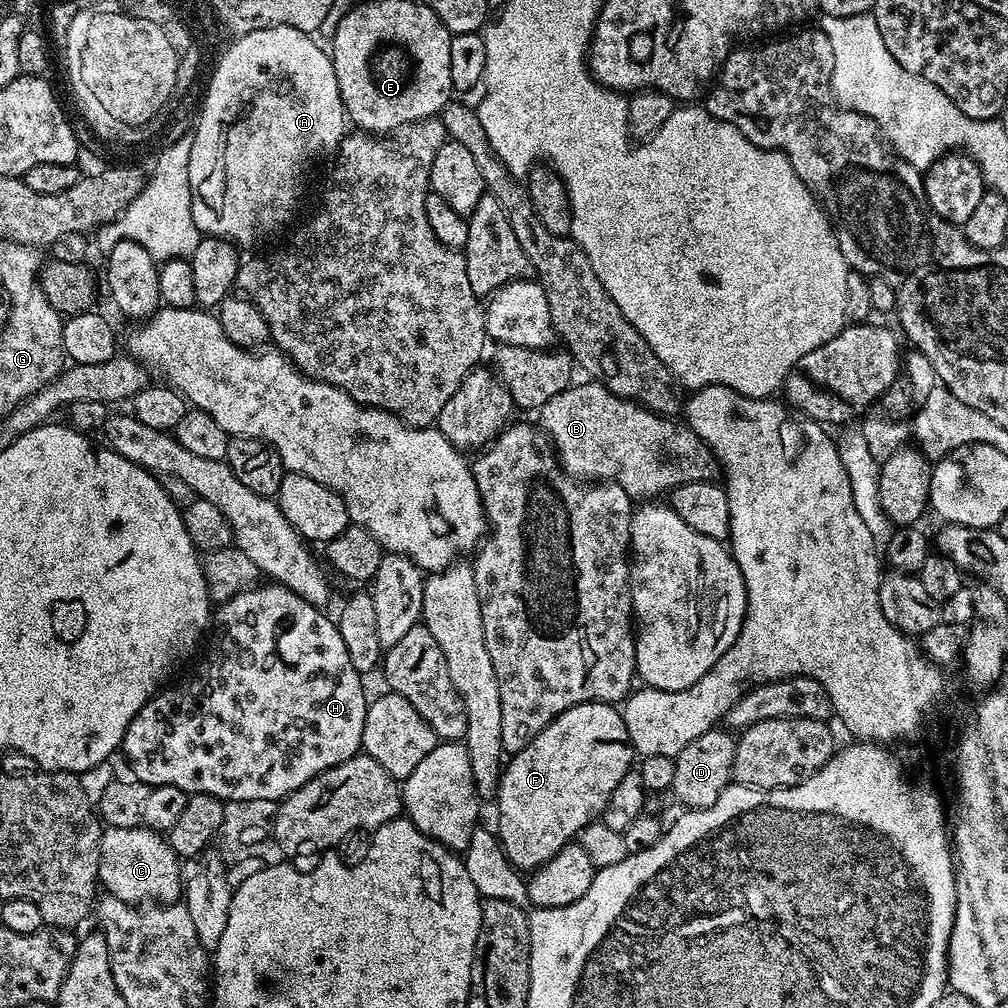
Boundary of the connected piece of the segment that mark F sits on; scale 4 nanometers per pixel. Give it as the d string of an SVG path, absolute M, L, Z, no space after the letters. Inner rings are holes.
M593 700L585 704L575 704L570 710L566 710L558 718L554 718L523 750L515 753L500 773L500 787L496 789L494 797L497 824L495 827L498 829L500 843L503 844L504 853L508 856L508 861L511 862L512 867L517 870L541 868L546 862L550 862L550 858L554 858L554 854L558 854L558 850L573 843L579 837L581 830L593 823L603 813L606 802L610 802L610 794L614 794L614 786L618 786L618 782L622 782L622 778L633 767L632 756L634 757L634 749L630 742L630 734L626 730L623 711L616 704L603 704Z

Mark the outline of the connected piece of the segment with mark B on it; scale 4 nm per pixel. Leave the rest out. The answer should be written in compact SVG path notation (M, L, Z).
M573 383L562 394L554 394L554 398L550 398L550 402L546 402L538 410L539 427L550 441L560 467L568 475L575 476L581 482L617 484L636 502L659 497L656 496L659 492L667 493L680 484L689 484L695 480L711 481L715 472L717 475L718 461L713 456L712 449L706 446L706 442L702 442L702 438L698 438L698 434L687 423L659 416L634 400L624 400L623 397L614 395L602 383L587 383Z

